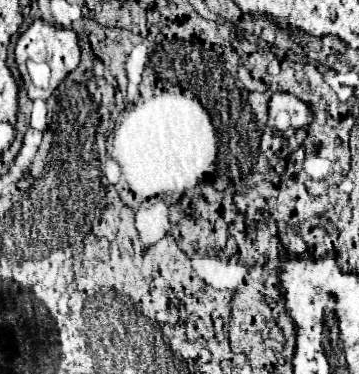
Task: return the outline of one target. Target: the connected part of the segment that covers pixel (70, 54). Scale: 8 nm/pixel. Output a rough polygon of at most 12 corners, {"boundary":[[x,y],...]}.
{"boundary":[[36,19],[16,43],[30,99],[78,67],[72,29]]}

